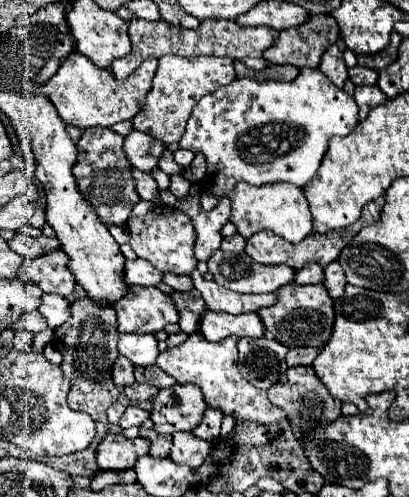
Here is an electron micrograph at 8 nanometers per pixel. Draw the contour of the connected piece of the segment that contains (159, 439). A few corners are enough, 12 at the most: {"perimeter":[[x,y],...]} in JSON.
{"perimeter":[[140,428],[140,436],[152,442],[152,456],[170,456],[170,436]]}

